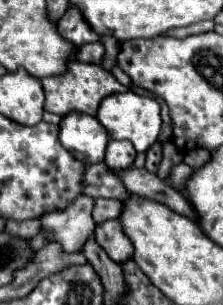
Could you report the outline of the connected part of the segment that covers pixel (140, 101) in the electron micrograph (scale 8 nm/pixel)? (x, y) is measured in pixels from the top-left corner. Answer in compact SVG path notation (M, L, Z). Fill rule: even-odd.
M124 91L124 93L114 93L102 99L96 119L106 127L108 135L112 139L126 139L132 141L132 145L136 147L136 151L148 151L152 147L152 143L158 139L160 133L160 105L144 95L136 95L132 91Z

